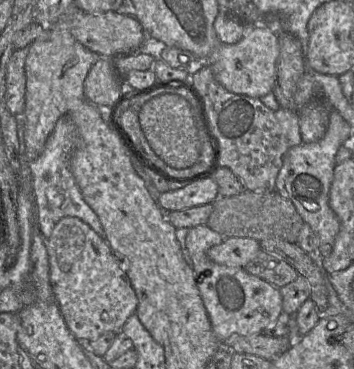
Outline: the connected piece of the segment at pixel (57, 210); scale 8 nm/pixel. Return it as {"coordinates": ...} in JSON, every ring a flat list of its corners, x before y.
{"coordinates":[[65,114,57,120,41,154,29,165,33,180,38,228,45,239,50,237,55,224,61,218,67,216,81,219,97,234,104,237,100,219,83,199,70,169,70,159,77,146,77,127,70,117]]}

